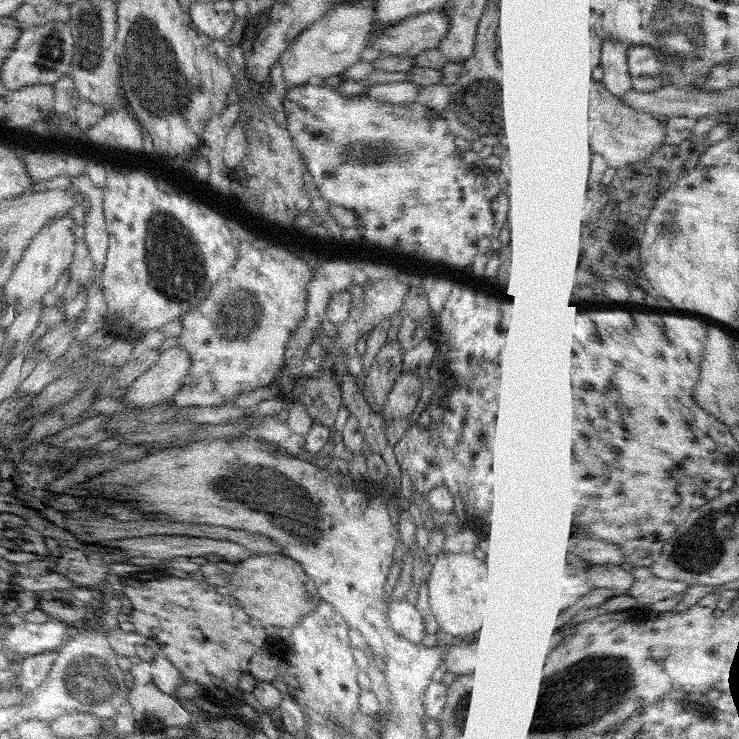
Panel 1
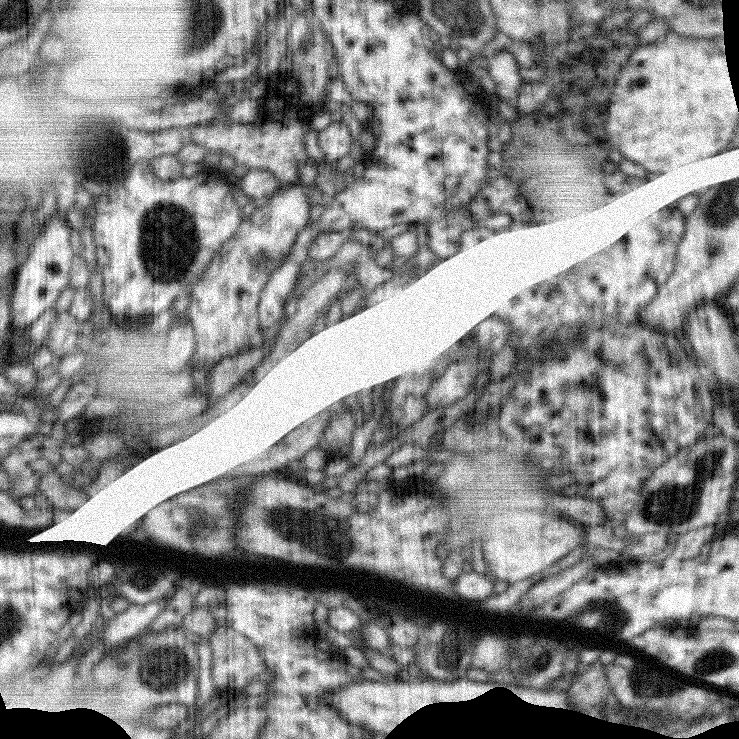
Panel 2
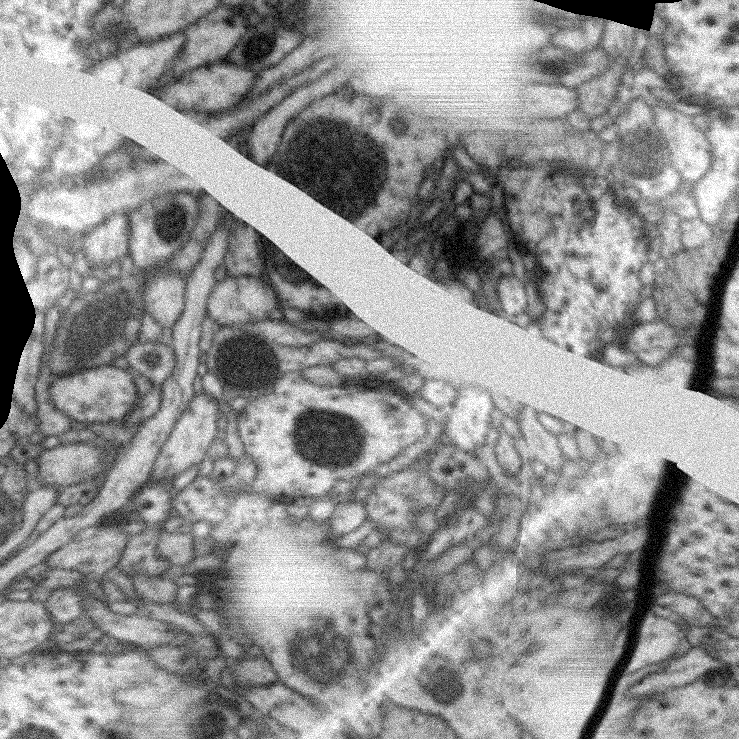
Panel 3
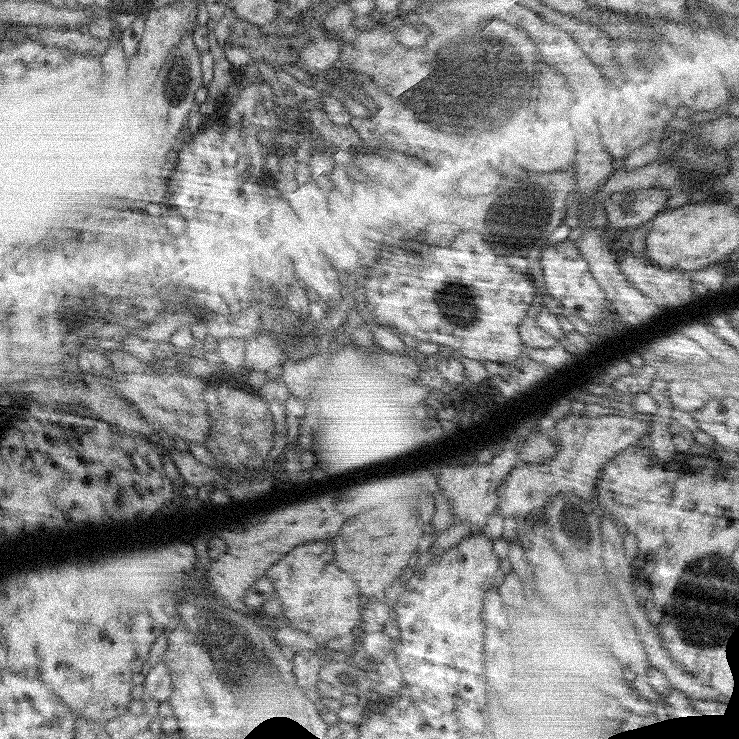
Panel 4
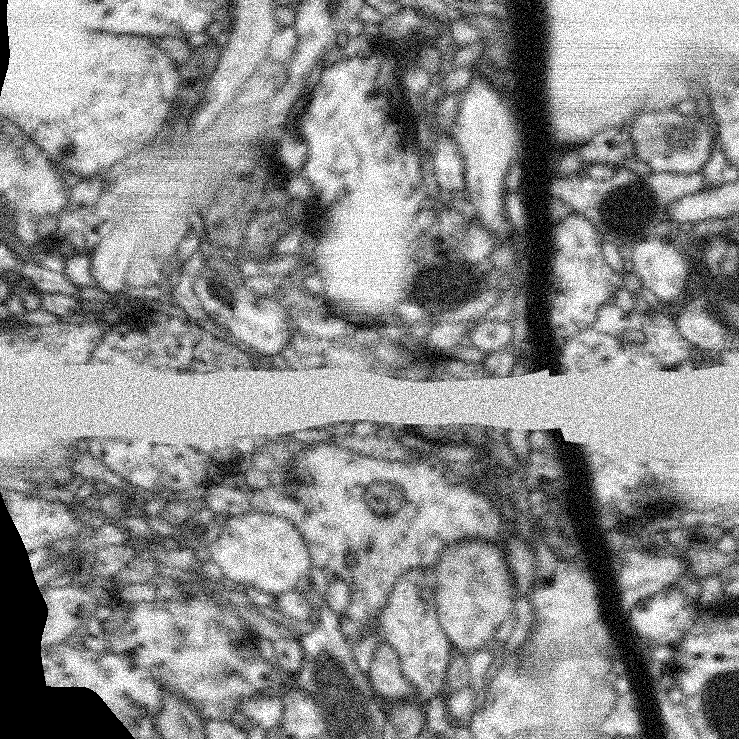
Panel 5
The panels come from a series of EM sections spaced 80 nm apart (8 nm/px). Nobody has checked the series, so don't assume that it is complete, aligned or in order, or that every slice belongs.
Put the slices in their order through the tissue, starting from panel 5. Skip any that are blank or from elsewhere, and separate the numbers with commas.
5, 4, 3, 2, 1

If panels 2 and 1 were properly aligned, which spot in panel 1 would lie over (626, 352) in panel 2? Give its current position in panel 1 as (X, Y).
(667, 420)

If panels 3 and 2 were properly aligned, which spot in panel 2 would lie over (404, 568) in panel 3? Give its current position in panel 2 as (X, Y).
(248, 381)

